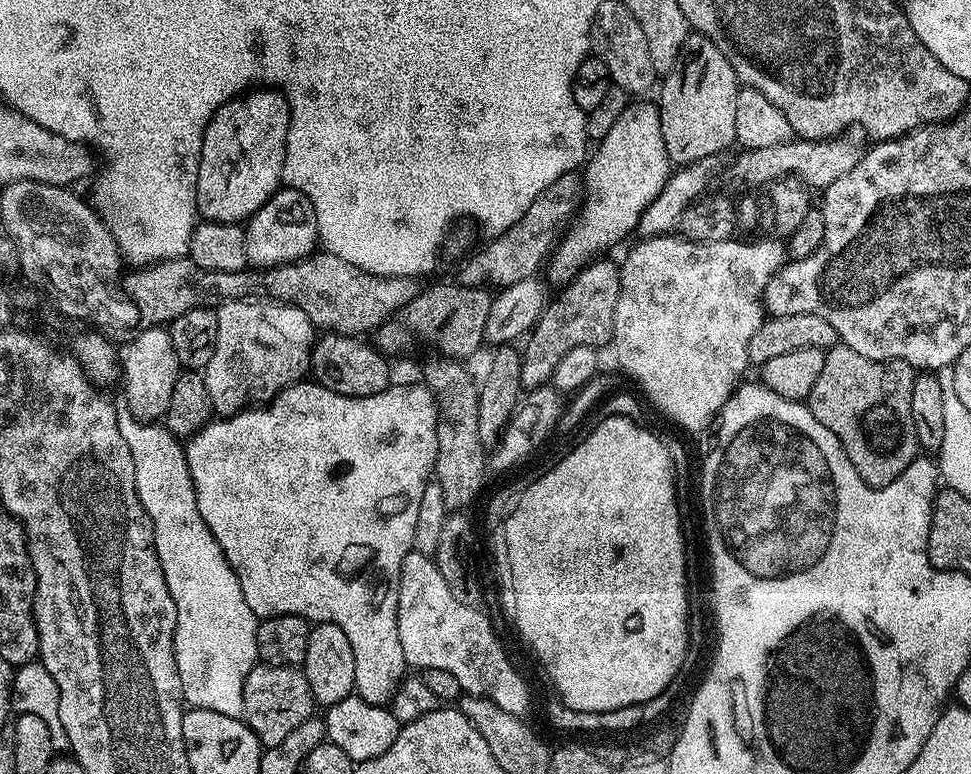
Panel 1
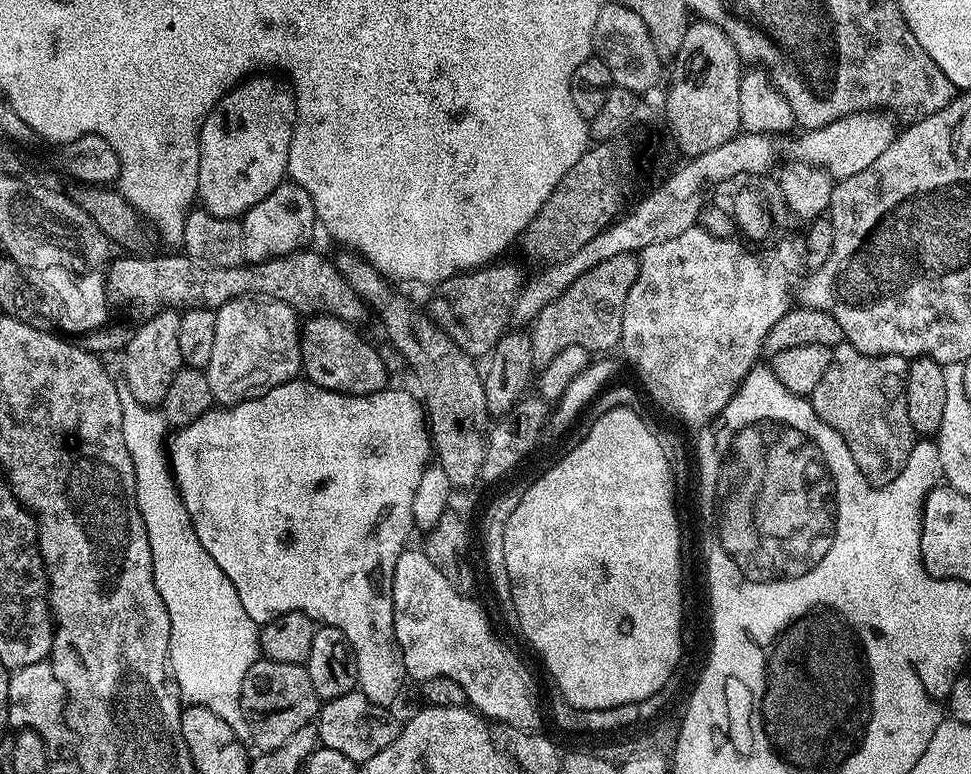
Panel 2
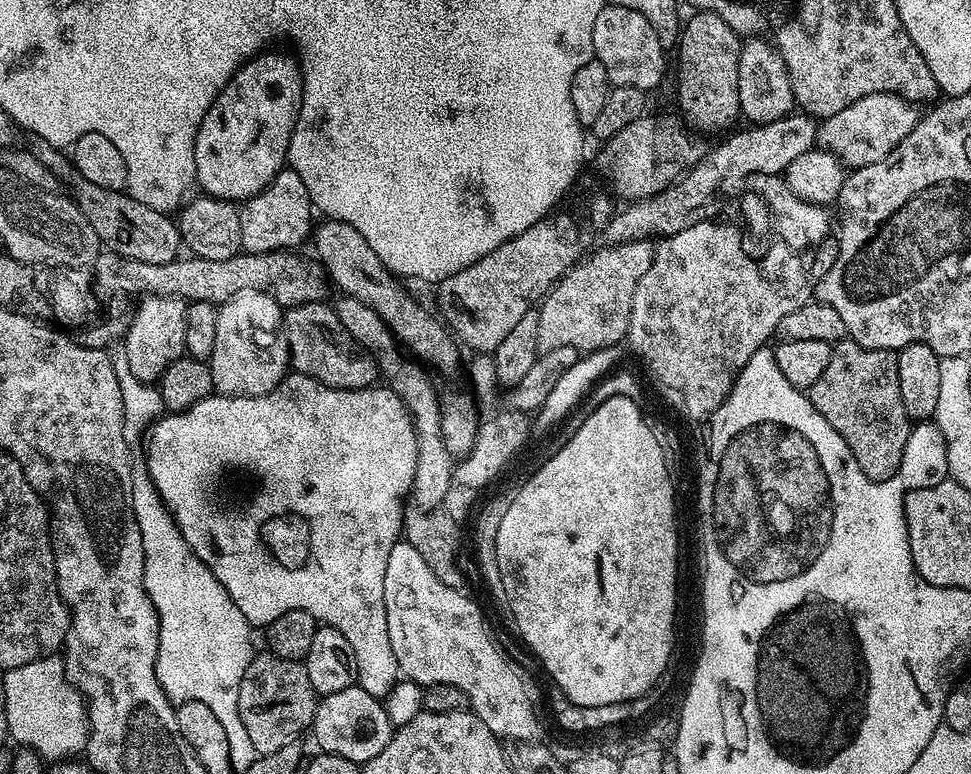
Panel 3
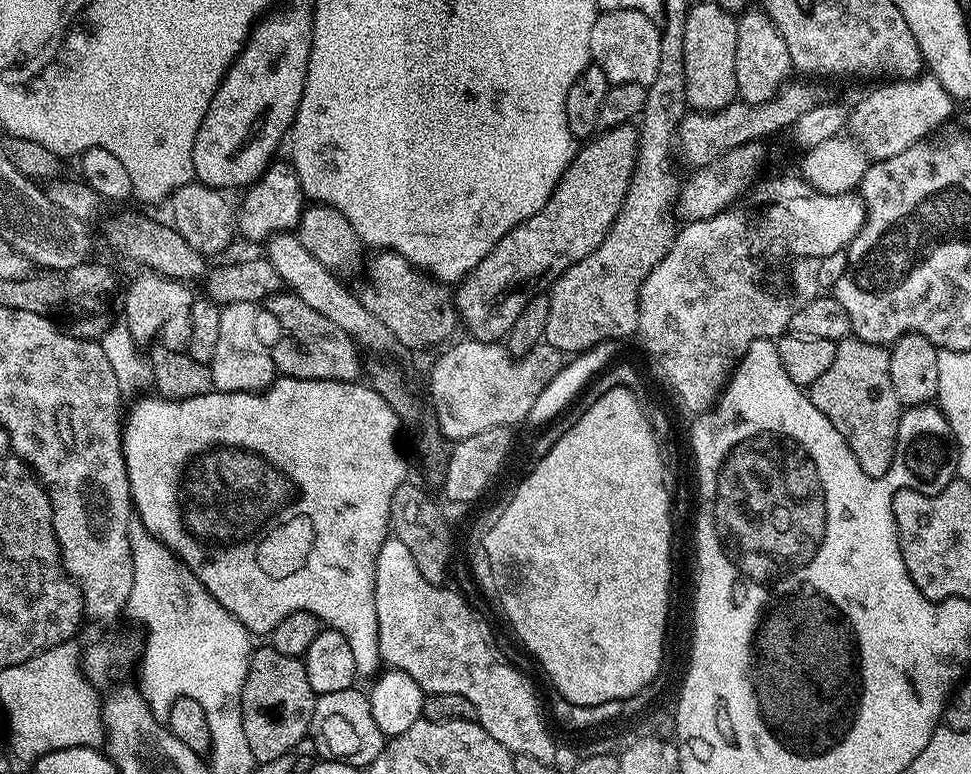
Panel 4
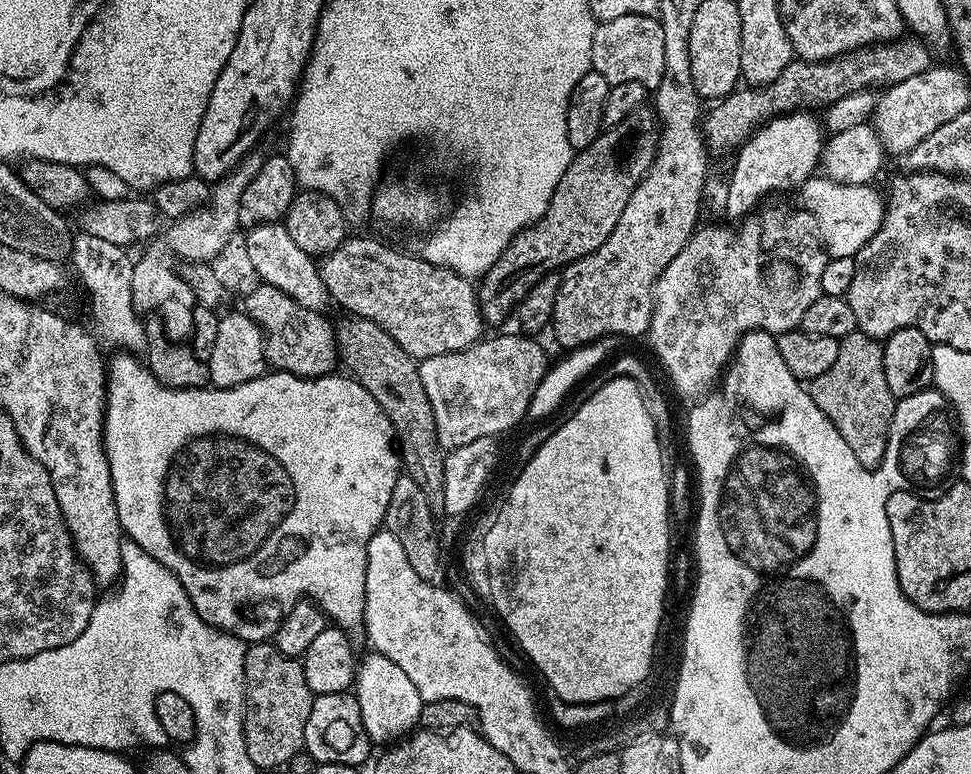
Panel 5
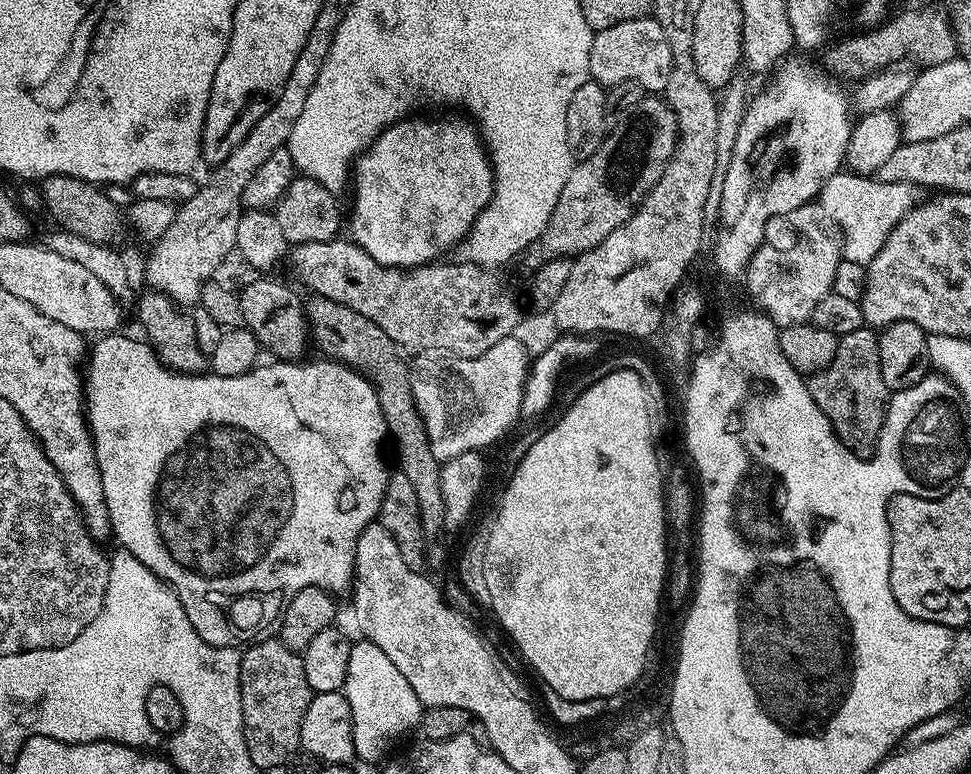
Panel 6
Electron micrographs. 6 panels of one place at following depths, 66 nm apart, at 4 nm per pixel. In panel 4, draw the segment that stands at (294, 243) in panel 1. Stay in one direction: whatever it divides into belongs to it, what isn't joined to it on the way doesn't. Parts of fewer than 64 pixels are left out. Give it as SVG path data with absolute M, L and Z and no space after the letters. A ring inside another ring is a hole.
M277 159L269 164L260 177L243 189L244 196L238 200L234 212L234 224L248 240L267 242L281 232L292 232L300 223L300 216L306 207L306 193L302 190L302 182L298 182L295 166L287 159Z

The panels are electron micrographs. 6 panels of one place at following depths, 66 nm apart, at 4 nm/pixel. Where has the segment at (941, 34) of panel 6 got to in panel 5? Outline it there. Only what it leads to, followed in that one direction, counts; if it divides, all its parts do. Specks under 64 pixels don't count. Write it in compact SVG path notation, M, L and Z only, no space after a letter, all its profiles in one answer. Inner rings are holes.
M905 34L899 40L890 40L887 44L869 44L866 48L855 48L835 56L829 60L802 60L792 59L774 78L774 82L767 86L744 86L739 90L725 96L723 100L713 103L707 109L702 120L702 131L706 137L709 153L716 152L735 153L740 145L746 143L761 124L769 121L774 116L786 116L789 112L801 110L820 110L825 106L838 102L838 98L846 98L846 94L858 94L869 90L883 90L890 84L906 82L906 78L914 78L914 74L922 74L933 67L933 49L925 41L912 34Z

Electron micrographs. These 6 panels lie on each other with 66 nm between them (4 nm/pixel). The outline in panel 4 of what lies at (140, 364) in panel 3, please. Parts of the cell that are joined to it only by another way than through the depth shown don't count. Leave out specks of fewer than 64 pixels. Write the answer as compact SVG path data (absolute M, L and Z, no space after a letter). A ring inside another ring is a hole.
M151 270L140 273L141 276L134 277L124 292L123 323L141 346L151 345L151 340L160 332L159 343L163 347L175 352L185 351L190 342L190 310L194 299L194 293L188 289L191 287L187 283Z

